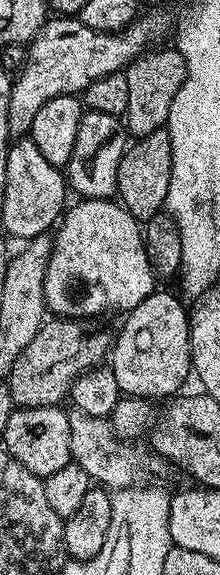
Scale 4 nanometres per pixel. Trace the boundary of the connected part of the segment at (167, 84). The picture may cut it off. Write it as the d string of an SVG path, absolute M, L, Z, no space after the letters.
M176 47L153 48L147 50L124 69L127 78L128 102L123 113L123 123L128 135L133 138L143 138L157 129L168 125L171 102L179 87L186 80L186 63Z

